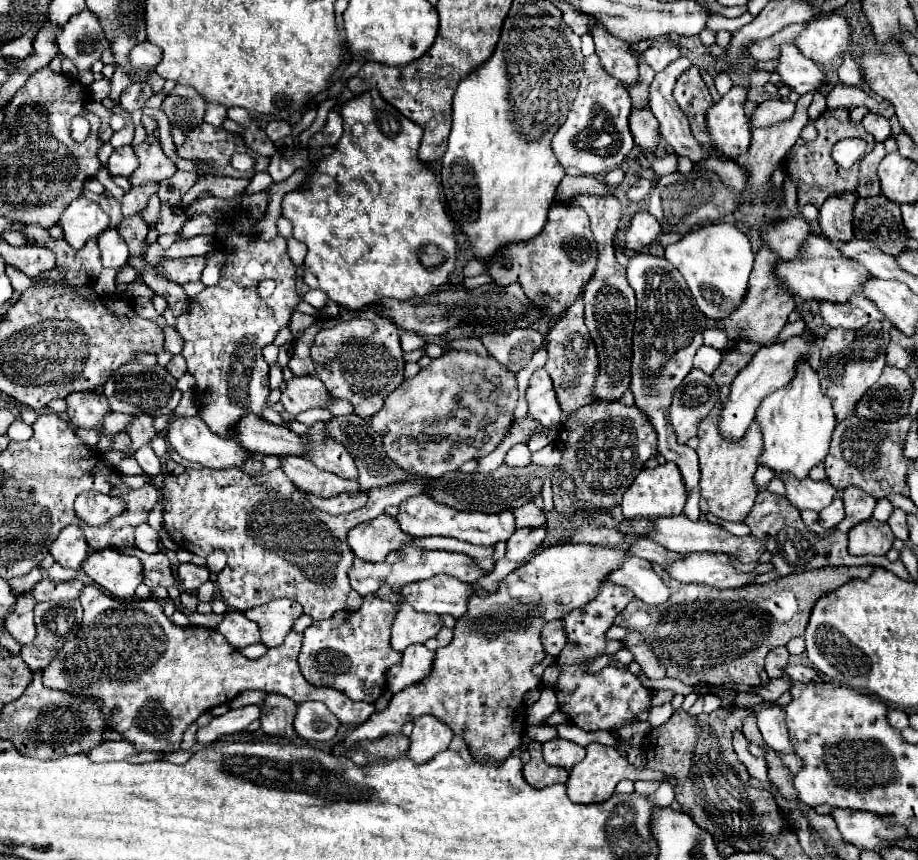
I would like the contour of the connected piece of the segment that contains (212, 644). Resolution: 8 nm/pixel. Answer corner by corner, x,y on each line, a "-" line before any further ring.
85,585
79,601
85,609
81,629
41,671
43,685
101,703
107,727
133,743
137,751
179,751
185,729
201,713
229,703
247,689
281,693
295,703
321,701
341,723
351,725
365,723
375,711
373,705
351,701
341,691
307,683
297,663
301,633
289,631
283,645
251,661
215,629
173,625
155,599
123,601
101,593
97,585

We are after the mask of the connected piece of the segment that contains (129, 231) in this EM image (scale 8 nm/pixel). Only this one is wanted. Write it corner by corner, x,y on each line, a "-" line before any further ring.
129,215
129,217
125,217
121,221
121,225
117,227
117,231
125,239
125,243
129,245
129,253
131,253
129,265
135,267
135,269
145,269
147,263
141,259
141,243
145,241
145,237
149,233
149,227
143,221
143,217
141,215

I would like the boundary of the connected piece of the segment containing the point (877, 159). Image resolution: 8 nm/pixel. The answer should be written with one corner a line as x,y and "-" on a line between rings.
881,143
875,145
870,153
867,153
861,161
861,169
859,169
859,185
855,189
855,193
859,197
871,197
871,195
881,195
881,183
877,177
877,167
881,163
881,159
885,157
885,147

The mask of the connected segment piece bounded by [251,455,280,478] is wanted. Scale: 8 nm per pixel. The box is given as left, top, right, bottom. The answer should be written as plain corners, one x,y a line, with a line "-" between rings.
267,455
263,459
263,469
253,475
252,477
261,477
267,473
273,471
274,469
280,467
280,459
274,455

